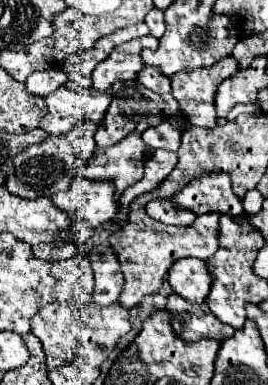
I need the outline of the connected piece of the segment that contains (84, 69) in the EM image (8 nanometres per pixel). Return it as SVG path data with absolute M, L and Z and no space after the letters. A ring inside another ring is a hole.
M139 23L139 25L133 25L133 27L125 27L125 29L119 29L117 33L113 35L107 35L99 41L99 45L95 45L93 49L87 49L87 51L77 51L73 53L71 57L67 57L65 65L63 65L63 71L67 73L67 87L73 89L73 91L81 91L81 89L87 89L91 87L91 71L109 57L109 53L113 51L113 47L125 43L125 41L131 41L135 37L143 37L147 35L149 29L145 23Z

